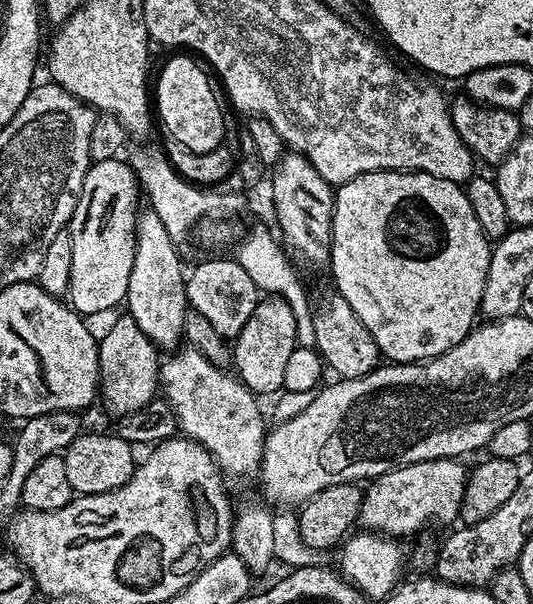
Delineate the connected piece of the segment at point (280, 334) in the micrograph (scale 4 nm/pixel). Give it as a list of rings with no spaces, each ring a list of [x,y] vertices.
[[[264,295],[260,299],[258,306],[253,310],[249,322],[241,330],[239,336],[233,340],[233,366],[244,386],[250,392],[262,394],[262,392],[278,393],[283,388],[283,375],[285,374],[285,365],[288,362],[289,354],[297,346],[297,318],[293,318],[293,310],[289,310],[289,302],[285,302],[282,296]]]

